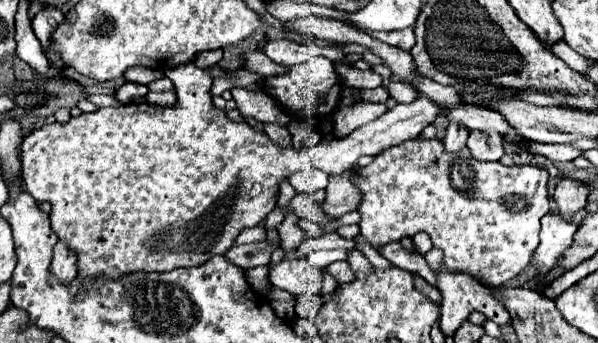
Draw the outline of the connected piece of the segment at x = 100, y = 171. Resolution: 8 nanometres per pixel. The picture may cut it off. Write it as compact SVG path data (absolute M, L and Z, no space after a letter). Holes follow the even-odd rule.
M193 62L189 64L181 64L177 68L166 70L165 75L173 82L177 94L177 102L173 106L153 106L153 104L125 104L125 106L117 106L117 108L101 108L93 114L81 114L79 118L71 118L69 124L45 124L39 130L33 130L21 144L21 172L23 172L23 184L25 190L37 200L37 202L51 202L51 228L53 232L65 240L69 244L69 248L73 248L77 252L77 266L79 266L79 278L81 280L89 280L89 278L97 278L97 276L109 276L109 278L119 278L123 274L129 272L139 272L139 270L175 270L175 268L191 268L191 266L199 266L205 264L205 260L217 256L217 254L225 254L237 240L239 232L251 226L259 226L261 220L265 220L265 216L277 206L277 196L279 196L279 182L289 178L295 172L307 170L307 168L319 168L323 172L327 172L329 176L341 176L345 172L349 172L357 158L361 156L373 156L379 154L385 148L391 146L399 146L407 140L417 138L425 126L433 124L437 116L441 116L441 108L437 108L437 104L433 104L433 100L429 100L427 96L417 96L415 102L411 104L395 104L393 108L389 108L383 116L379 116L377 120L359 126L357 130L353 130L349 136L343 138L333 138L331 142L319 142L317 146L311 148L279 148L277 144L273 144L265 132L251 128L245 122L233 122L227 118L225 110L217 110L213 106L211 100L211 84L213 84L213 76L203 70L193 66ZM231 186L237 186L237 194L231 196Z

